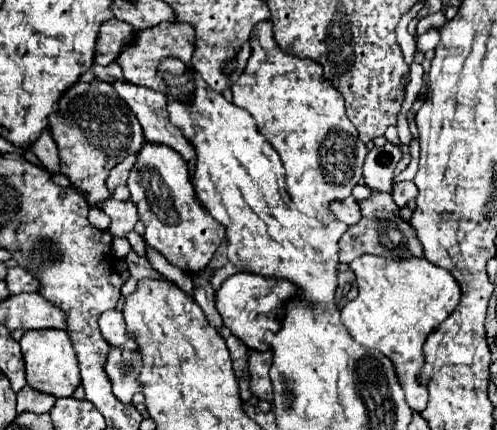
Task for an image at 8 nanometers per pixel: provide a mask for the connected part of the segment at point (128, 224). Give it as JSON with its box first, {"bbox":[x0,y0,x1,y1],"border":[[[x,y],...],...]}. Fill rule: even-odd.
{"bbox":[101,198,139,238],"border":[[[109,198],[101,210],[111,216],[111,226],[109,230],[113,232],[113,236],[117,238],[123,238],[127,232],[131,232],[139,220],[139,212],[135,208],[135,204],[131,200],[127,202],[119,202],[115,198]]]}

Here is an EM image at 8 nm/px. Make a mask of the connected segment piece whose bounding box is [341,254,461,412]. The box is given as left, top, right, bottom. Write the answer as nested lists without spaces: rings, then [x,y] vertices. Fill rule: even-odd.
[[[363,254],[349,266],[357,276],[359,294],[341,308],[341,322],[347,326],[355,342],[365,348],[379,350],[393,362],[397,380],[407,396],[407,404],[415,412],[423,412],[429,398],[427,388],[419,384],[419,374],[425,364],[423,344],[459,304],[461,290],[457,280],[447,270],[431,264],[427,258],[389,260]]]

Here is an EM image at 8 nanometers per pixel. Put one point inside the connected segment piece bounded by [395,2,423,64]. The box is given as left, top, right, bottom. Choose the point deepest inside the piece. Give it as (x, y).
(407, 42)

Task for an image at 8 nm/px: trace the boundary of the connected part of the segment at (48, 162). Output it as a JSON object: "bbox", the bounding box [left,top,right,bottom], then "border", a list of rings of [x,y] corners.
{"bbox":[31,132,59,174],"border":[[[43,132],[41,138],[31,146],[31,150],[35,152],[35,156],[39,158],[39,162],[47,168],[49,174],[57,174],[59,172],[59,154],[57,154],[57,144],[51,138],[51,132]]]}

